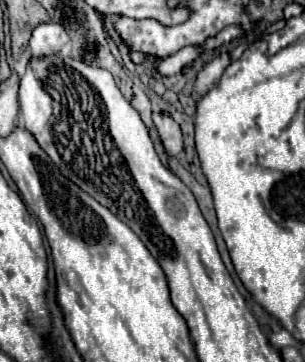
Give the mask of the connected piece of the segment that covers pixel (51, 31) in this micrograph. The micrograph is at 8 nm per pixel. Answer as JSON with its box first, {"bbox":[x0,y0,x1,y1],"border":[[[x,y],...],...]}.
{"bbox":[29,22,69,56],"border":[[[41,22],[29,40],[31,46],[31,56],[47,56],[47,54],[57,54],[65,44],[69,42],[69,34],[65,26],[59,22]]]}

